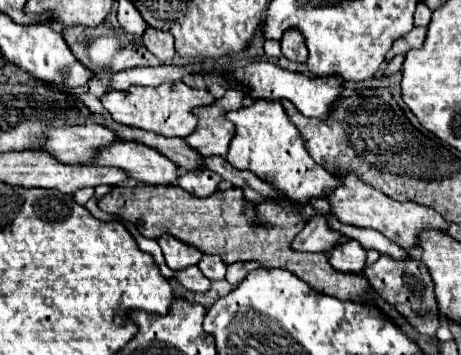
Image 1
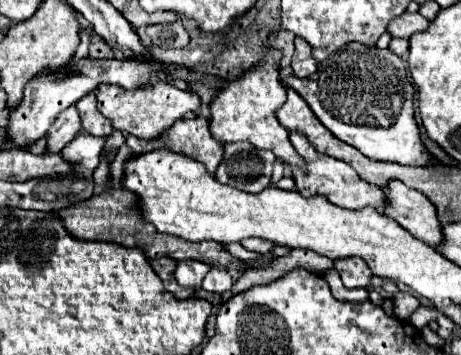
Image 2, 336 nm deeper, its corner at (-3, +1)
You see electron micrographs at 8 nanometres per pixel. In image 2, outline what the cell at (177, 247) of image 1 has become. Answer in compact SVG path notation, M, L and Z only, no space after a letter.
M180 260L176 264L176 272L174 272L174 278L178 280L180 286L186 286L186 288L200 288L206 272L210 270L208 264L200 262L200 260Z

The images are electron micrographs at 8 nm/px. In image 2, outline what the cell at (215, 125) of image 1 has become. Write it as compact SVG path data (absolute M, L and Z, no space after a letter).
M202 116L178 120L178 124L162 134L160 140L140 140L128 134L126 144L136 156L152 150L170 150L176 154L184 154L192 160L206 164L206 170L210 174L216 172L224 154L224 144L214 140L209 132L208 118Z

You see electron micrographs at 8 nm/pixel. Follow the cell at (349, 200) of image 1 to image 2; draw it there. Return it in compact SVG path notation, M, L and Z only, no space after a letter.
M290 132L290 142L292 146L296 148L296 152L304 158L306 162L306 172L294 168L290 170L290 174L294 176L294 182L296 182L296 190L302 194L302 196L314 196L314 194L324 194L330 202L334 202L336 206L342 206L342 208L350 208L350 210L360 210L360 208L366 208L366 206L372 206L376 208L378 212L382 212L382 208L386 208L388 204L388 198L386 198L386 192L380 190L378 186L372 186L368 182L364 182L358 172L348 166L346 162L338 160L338 158L332 158L328 154L320 154L314 150L314 146L306 140L304 134L300 132Z

